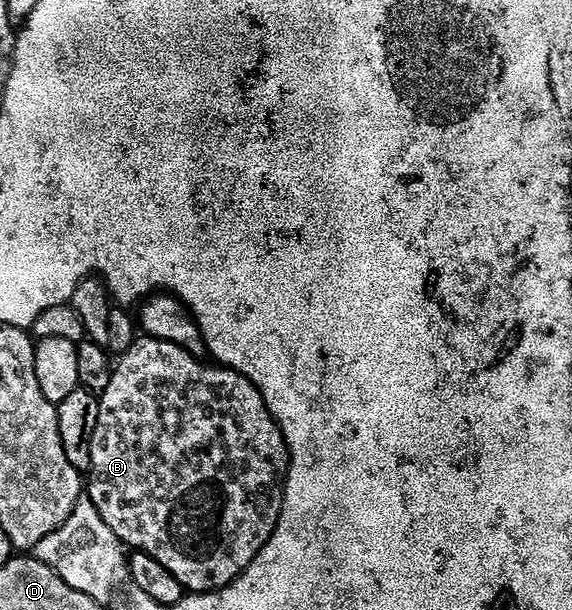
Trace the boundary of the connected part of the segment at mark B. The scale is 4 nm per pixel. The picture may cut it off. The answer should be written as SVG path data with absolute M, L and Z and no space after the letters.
M146 336L136 337L133 348L129 348L129 352L125 352L114 363L115 371L113 380L109 380L109 388L105 388L105 392L98 395L99 415L97 429L93 432L91 468L85 494L95 505L97 512L101 512L101 520L105 520L109 528L113 528L124 547L153 556L157 564L169 568L169 572L173 572L173 576L181 580L184 591L191 594L212 594L213 591L223 590L233 584L233 580L240 578L273 536L283 507L283 487L287 480L289 455L281 428L276 424L257 387L236 370L228 370L218 364L206 366L199 361L203 360L185 352L185 348L177 344Z

